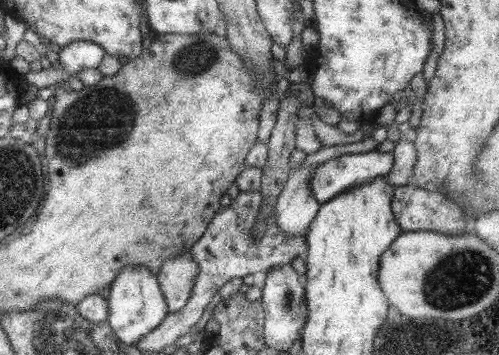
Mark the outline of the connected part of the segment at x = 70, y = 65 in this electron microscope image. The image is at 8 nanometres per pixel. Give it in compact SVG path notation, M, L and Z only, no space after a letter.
M81 40L62 47L59 61L63 65L62 71L73 77L81 69L99 67L105 56L105 50L100 45Z

